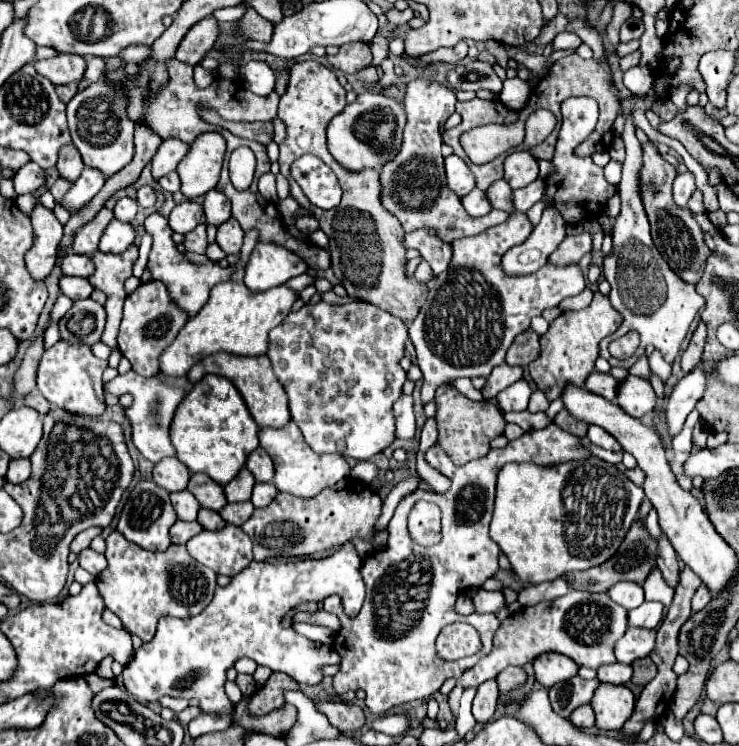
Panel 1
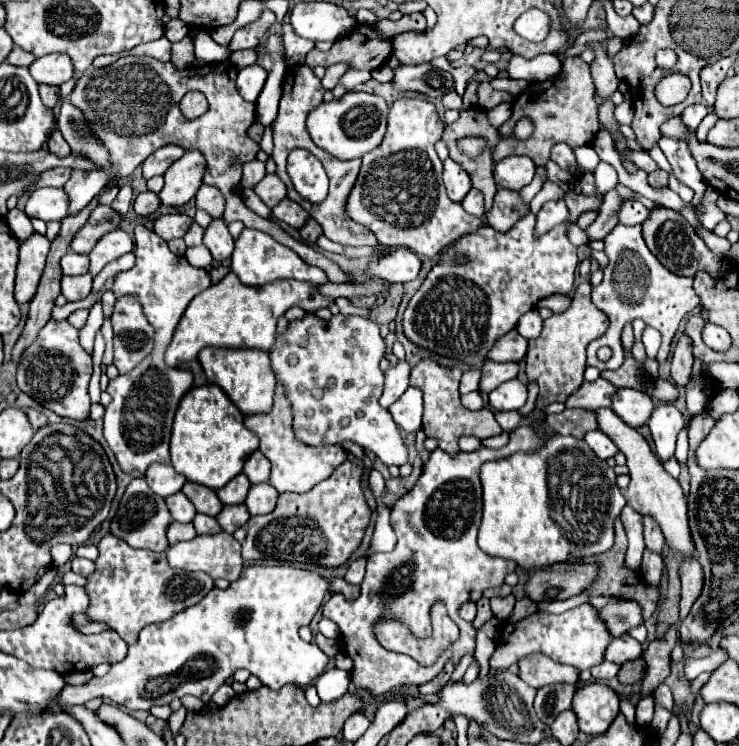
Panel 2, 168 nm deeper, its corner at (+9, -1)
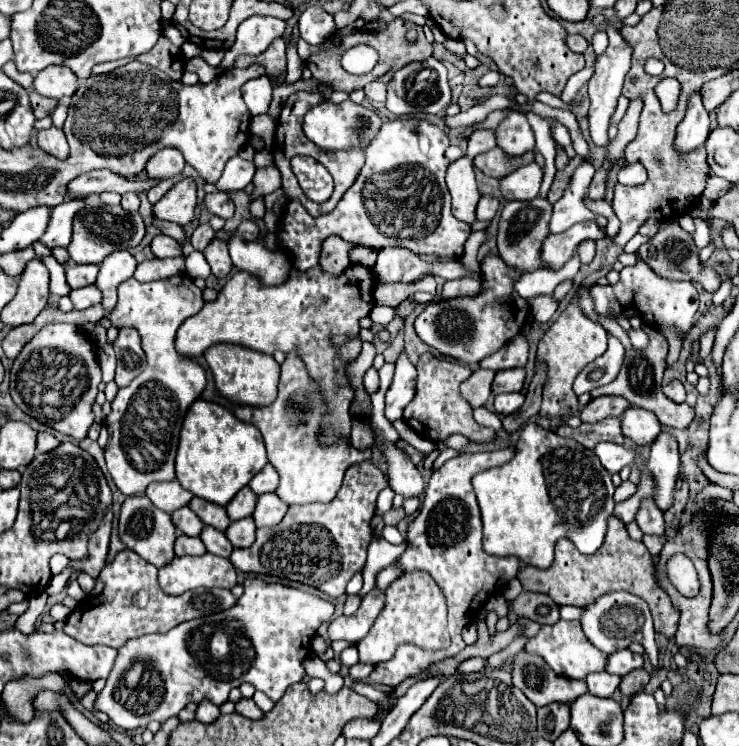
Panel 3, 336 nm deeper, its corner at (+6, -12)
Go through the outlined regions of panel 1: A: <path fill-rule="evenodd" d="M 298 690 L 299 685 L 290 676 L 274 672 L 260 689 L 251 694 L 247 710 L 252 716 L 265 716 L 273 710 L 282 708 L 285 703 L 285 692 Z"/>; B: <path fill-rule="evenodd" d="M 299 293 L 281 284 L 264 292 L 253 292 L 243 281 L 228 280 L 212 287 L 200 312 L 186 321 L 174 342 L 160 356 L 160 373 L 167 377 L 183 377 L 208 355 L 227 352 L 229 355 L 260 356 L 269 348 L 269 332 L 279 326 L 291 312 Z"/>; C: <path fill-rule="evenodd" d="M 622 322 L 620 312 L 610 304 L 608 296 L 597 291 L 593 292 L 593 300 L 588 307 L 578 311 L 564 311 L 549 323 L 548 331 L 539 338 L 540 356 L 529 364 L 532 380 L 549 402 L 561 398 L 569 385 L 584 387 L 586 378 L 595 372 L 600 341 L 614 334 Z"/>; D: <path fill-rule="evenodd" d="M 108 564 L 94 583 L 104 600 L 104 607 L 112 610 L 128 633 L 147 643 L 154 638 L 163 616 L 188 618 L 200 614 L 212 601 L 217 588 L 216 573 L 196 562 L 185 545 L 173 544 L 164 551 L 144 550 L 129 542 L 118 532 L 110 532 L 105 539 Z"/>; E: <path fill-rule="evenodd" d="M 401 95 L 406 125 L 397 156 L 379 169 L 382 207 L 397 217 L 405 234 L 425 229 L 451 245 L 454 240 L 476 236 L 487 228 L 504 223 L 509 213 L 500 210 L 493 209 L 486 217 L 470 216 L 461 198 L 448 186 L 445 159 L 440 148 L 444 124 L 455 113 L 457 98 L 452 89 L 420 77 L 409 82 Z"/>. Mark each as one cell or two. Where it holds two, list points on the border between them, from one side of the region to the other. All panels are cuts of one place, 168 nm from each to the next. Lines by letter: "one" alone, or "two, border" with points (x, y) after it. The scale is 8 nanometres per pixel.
A: one
B: one
C: one
D: one
E: one

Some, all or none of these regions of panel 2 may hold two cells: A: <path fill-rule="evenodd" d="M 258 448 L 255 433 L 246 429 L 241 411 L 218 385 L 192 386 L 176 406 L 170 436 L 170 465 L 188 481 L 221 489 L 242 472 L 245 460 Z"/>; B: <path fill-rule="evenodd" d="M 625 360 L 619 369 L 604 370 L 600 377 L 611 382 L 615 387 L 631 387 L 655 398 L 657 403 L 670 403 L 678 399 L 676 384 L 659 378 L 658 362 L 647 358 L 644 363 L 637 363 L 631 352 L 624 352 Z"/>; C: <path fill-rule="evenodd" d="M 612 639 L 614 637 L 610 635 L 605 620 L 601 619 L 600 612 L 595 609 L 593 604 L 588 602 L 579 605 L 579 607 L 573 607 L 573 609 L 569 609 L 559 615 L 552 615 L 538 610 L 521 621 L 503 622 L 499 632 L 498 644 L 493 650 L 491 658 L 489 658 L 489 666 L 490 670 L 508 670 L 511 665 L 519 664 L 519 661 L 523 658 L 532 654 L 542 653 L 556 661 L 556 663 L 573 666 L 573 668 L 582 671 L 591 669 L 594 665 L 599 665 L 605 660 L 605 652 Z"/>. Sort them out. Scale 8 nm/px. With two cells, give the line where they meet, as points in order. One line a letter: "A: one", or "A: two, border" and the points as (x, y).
A: one
B: one
C: one

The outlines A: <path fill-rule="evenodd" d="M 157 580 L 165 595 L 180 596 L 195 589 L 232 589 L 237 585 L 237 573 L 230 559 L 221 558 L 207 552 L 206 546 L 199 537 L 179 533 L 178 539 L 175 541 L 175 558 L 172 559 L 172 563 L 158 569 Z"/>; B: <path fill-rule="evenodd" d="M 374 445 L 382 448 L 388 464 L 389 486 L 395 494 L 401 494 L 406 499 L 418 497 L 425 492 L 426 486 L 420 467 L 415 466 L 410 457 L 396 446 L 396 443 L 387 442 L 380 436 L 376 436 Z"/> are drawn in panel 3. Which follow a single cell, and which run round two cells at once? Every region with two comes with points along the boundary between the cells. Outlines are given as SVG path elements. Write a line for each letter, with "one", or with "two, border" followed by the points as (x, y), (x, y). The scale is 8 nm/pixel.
A: two, border (207, 552), (201, 555), (186, 554), (175, 557)
B: one

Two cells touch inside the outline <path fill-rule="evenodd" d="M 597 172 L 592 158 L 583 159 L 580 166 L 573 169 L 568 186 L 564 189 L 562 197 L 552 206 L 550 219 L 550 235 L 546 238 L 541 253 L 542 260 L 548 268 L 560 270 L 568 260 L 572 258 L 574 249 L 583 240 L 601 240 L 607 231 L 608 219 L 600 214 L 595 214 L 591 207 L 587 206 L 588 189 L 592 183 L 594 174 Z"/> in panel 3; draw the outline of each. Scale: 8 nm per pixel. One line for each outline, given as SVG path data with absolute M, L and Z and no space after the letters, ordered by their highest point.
M590 156L573 169L562 197L552 206L553 214L549 225L551 233L564 232L575 224L589 221L596 221L600 229L607 231L607 217L595 214L593 209L587 206L588 189L596 172Z
M596 221L575 224L564 232L550 233L544 241L542 260L548 268L560 270L572 258L574 249L580 242L601 240L602 237L605 237L605 231L600 229Z

